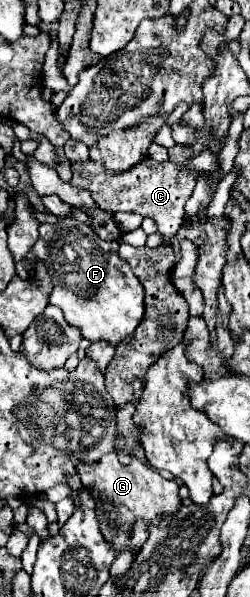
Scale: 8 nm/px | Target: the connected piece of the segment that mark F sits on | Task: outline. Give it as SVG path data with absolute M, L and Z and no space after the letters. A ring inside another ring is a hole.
M69 216L55 224L41 224L39 240L29 250L27 258L35 264L39 258L45 260L47 268L53 272L53 292L51 304L59 306L65 320L79 328L89 342L105 340L111 346L119 346L125 338L131 338L145 314L145 290L133 270L119 260L119 242L99 240L91 228L77 228ZM77 250L77 258L69 258L67 252Z

